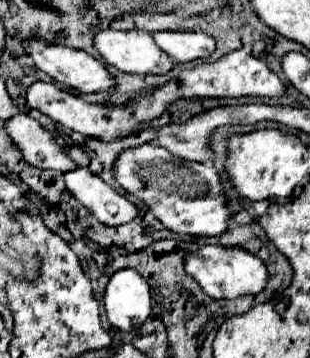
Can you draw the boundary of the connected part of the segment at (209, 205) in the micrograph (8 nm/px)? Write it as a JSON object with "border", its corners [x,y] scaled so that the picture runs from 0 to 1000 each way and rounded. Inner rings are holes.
{"border":[[[468,399],[390,422],[365,455],[371,506],[429,550],[455,556],[481,595],[577,656],[713,656],[732,640],[739,589],[726,584],[706,489],[681,461],[597,450],[526,411]]]}

